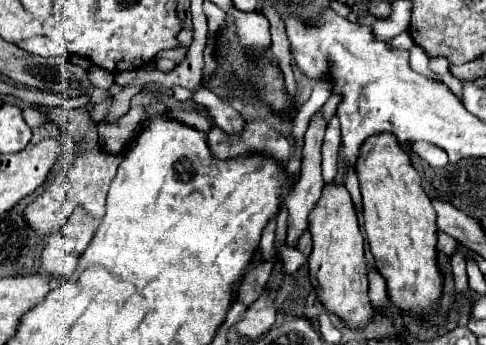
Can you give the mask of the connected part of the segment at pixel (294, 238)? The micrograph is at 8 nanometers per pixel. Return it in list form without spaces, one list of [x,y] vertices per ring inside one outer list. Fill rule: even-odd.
[[[321,109],[313,113],[313,117],[309,119],[309,127],[305,131],[305,147],[303,147],[303,167],[301,167],[301,175],[293,187],[293,191],[289,193],[289,197],[285,199],[285,207],[289,211],[287,217],[287,247],[295,247],[299,237],[303,235],[303,231],[307,231],[309,227],[309,213],[315,207],[315,203],[319,201],[319,195],[323,191],[323,177],[321,177],[321,143],[323,143],[323,133],[325,133],[327,121],[321,115]]]

